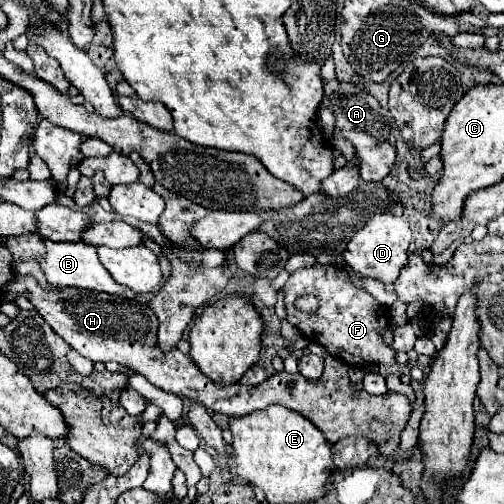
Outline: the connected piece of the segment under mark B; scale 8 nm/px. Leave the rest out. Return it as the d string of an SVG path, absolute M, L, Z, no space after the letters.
M42 240L46 254L38 260L40 268L46 276L46 280L52 286L74 286L74 288L88 288L88 290L98 290L98 292L110 292L116 296L124 296L124 298L136 298L134 292L118 286L112 276L108 276L106 268L100 264L98 260L98 252L96 246L92 244L84 244L84 242L54 242L54 240Z

